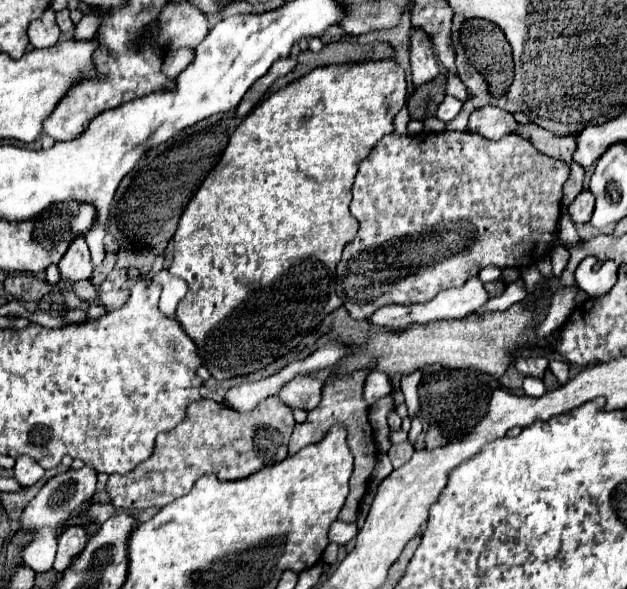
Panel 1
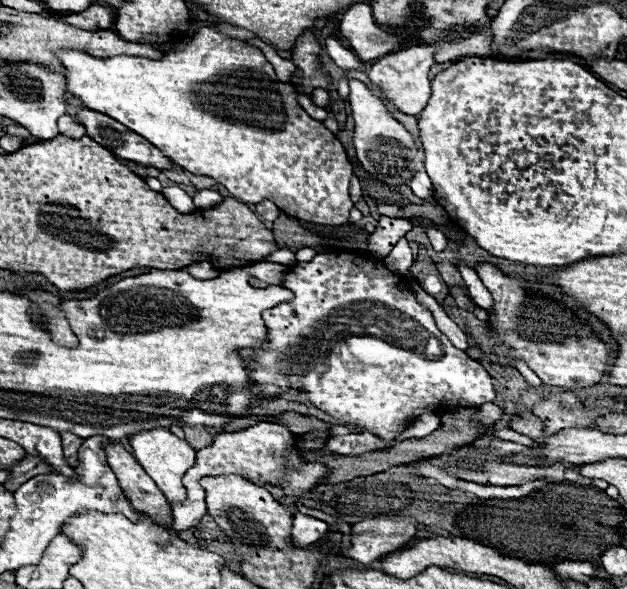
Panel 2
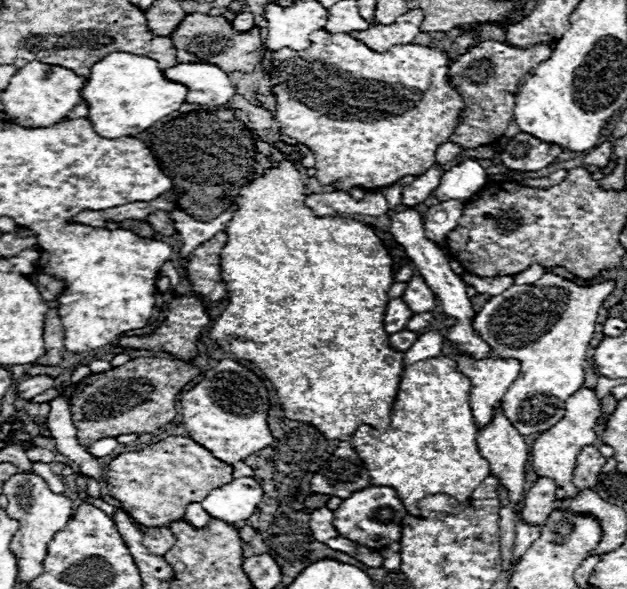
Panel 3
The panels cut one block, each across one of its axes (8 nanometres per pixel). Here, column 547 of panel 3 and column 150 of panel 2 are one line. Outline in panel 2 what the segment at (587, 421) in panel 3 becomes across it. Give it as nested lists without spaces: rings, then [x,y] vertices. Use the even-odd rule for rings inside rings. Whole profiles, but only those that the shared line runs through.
[[[154,428],[152,432],[138,432],[136,436],[130,436],[130,444],[134,448],[134,456],[140,462],[140,466],[144,466],[144,470],[148,472],[148,476],[158,484],[158,488],[164,492],[164,496],[170,502],[182,502],[186,500],[186,488],[182,486],[182,478],[186,474],[188,468],[192,468],[194,458],[196,458],[196,450],[186,442],[176,438],[170,430],[158,430]]]

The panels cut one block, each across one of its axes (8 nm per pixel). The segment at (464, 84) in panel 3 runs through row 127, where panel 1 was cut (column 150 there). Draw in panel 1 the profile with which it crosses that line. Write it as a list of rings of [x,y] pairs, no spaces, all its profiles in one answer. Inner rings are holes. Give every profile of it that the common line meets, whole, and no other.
[[[202,398],[196,404],[190,404],[188,416],[180,428],[156,438],[156,448],[150,460],[136,466],[128,472],[128,476],[112,474],[106,484],[106,492],[116,510],[146,510],[152,506],[162,508],[174,498],[180,498],[204,474],[214,472],[218,480],[248,478],[260,468],[276,464],[288,456],[292,426],[292,408],[282,404],[278,398],[266,398],[250,412],[236,412],[222,402]],[[278,432],[282,434],[282,444],[278,444]]]

